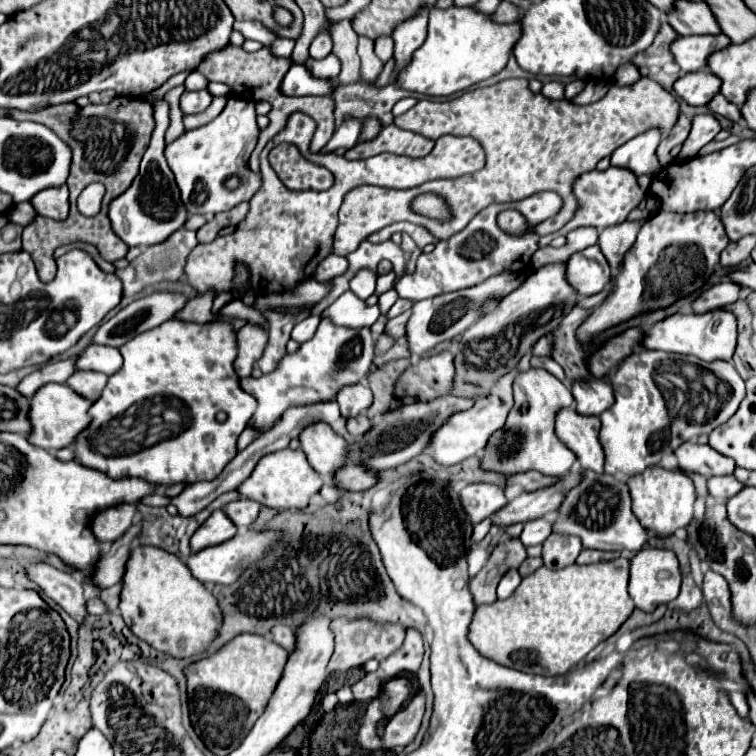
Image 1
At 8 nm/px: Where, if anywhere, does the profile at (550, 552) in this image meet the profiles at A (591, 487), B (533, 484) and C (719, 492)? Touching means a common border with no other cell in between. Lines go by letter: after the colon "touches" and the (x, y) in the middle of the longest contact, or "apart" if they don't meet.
A: touches (571, 535)
B: apart
C: apart

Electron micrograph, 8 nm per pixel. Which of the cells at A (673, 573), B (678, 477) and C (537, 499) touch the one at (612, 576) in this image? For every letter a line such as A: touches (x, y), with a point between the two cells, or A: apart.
A: touches (628, 584)
B: apart
C: apart

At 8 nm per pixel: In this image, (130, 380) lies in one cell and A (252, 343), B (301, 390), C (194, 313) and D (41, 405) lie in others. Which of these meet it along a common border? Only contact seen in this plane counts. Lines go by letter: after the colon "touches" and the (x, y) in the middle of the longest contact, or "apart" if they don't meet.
A: touches (235, 357)
B: touches (252, 398)
C: touches (194, 321)
D: touches (84, 427)

